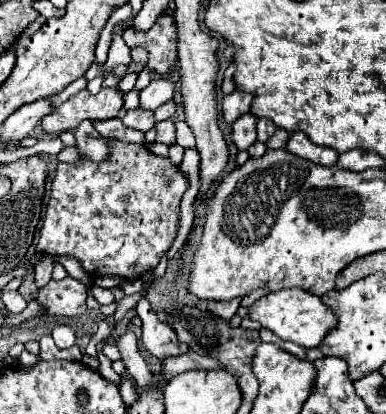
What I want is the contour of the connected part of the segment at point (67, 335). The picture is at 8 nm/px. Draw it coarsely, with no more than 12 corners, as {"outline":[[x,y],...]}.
{"outline":[[56,326],[52,338],[58,348],[74,346],[74,330]]}

